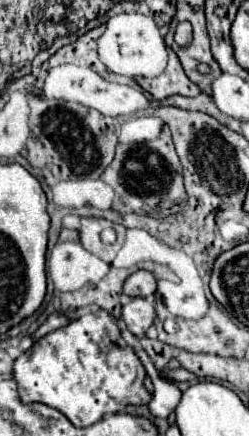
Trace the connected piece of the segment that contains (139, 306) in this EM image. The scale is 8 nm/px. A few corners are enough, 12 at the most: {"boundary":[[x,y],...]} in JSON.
{"boundary":[[136,297],[122,307],[128,331],[146,335],[156,311],[152,299]]}

